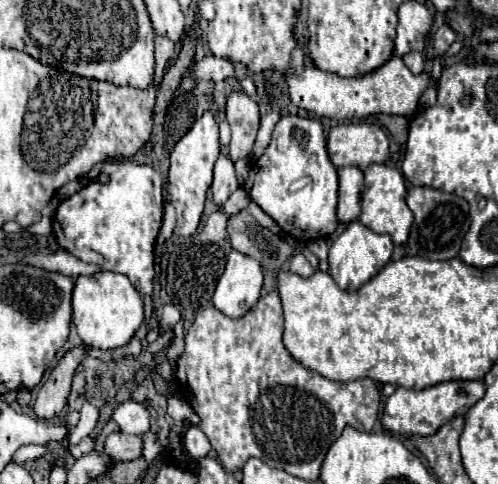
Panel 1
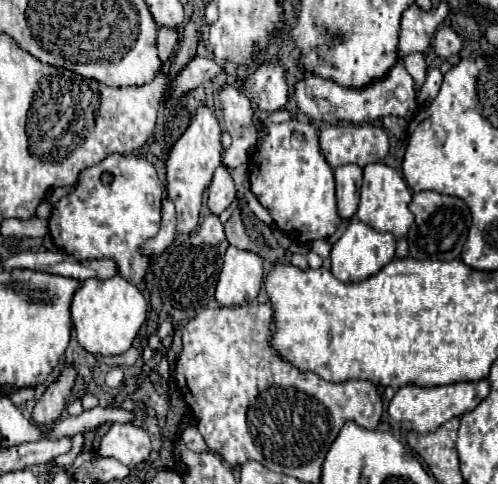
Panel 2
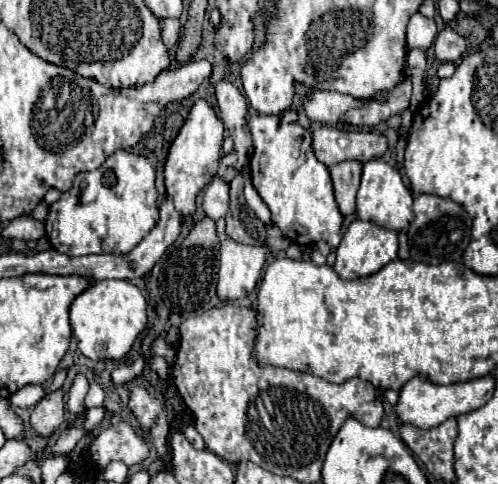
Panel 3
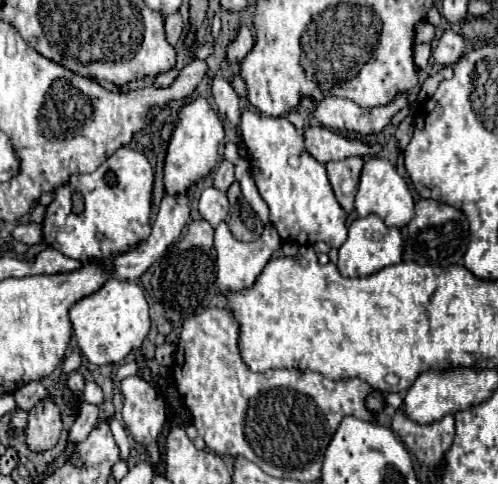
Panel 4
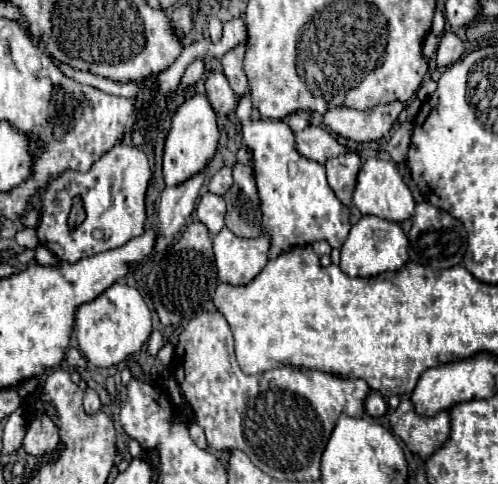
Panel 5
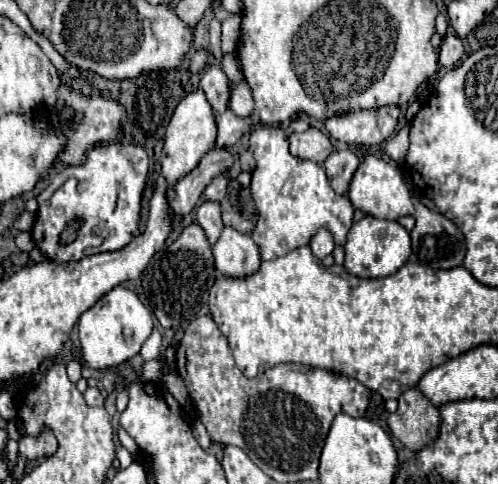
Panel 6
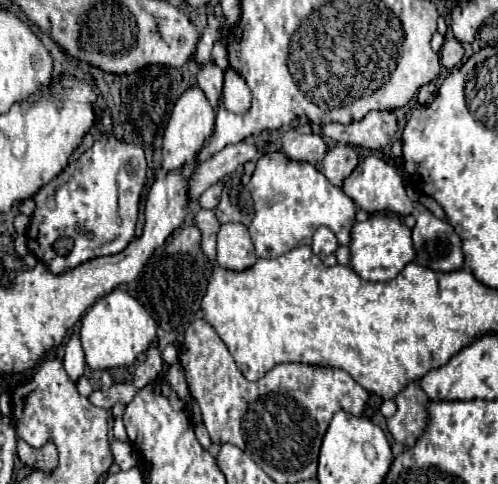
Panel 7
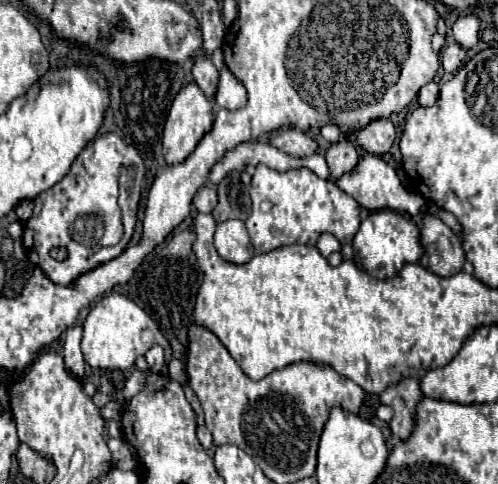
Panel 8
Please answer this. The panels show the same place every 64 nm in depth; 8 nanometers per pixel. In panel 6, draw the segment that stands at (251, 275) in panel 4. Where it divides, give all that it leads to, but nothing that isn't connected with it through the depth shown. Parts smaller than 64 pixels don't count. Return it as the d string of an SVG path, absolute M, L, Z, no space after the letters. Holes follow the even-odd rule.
M226 226L212 248L216 270L222 276L248 276L260 266L258 248L248 234Z

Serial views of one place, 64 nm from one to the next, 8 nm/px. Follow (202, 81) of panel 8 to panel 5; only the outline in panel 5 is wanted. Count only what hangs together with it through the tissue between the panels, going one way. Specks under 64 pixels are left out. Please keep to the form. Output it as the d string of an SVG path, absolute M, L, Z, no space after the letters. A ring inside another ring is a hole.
M222 70L208 72L208 78L206 78L204 86L206 86L206 96L208 96L212 108L218 116L224 116L224 112L230 114L234 110L238 96L232 92L232 88L230 88L226 76L222 74Z

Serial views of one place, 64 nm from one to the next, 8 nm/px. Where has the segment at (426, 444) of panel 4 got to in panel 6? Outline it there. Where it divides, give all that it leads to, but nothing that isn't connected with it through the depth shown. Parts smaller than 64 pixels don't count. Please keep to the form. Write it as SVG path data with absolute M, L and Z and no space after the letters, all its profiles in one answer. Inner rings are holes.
M414 386L400 394L398 410L390 414L388 428L408 450L416 452L416 448L424 448L436 436L438 422L436 406Z

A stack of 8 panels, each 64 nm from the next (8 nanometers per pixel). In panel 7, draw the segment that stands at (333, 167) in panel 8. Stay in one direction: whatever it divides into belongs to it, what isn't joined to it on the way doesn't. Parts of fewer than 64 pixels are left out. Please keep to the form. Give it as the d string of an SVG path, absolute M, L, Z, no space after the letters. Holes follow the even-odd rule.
M338 144L326 152L322 162L322 172L334 186L342 186L342 180L356 168L356 164L358 164L358 154L354 152L354 148Z

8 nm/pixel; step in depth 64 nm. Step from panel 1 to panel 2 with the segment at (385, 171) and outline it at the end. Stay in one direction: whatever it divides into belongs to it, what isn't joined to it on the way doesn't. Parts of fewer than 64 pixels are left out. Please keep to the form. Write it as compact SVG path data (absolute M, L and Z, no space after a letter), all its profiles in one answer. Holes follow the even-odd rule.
M374 162L364 166L364 182L360 188L360 204L356 218L364 224L380 230L380 232L392 232L396 238L406 236L410 224L414 222L414 216L408 208L408 202L412 200L412 192L408 190L408 184L404 178L390 166L382 162Z

